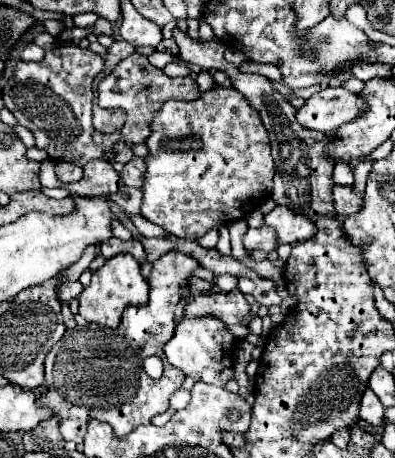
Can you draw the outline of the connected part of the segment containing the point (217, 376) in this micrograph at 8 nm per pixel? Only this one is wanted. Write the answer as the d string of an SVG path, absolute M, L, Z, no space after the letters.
M194 317L182 319L176 327L174 337L164 345L166 361L180 369L186 377L210 385L226 385L234 379L234 357L236 357L236 337L226 329L226 325L216 317Z

